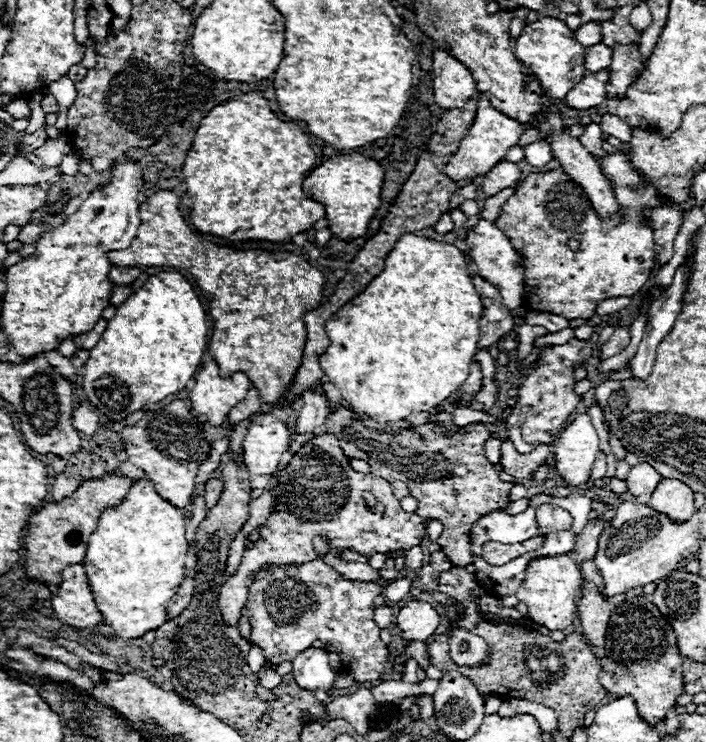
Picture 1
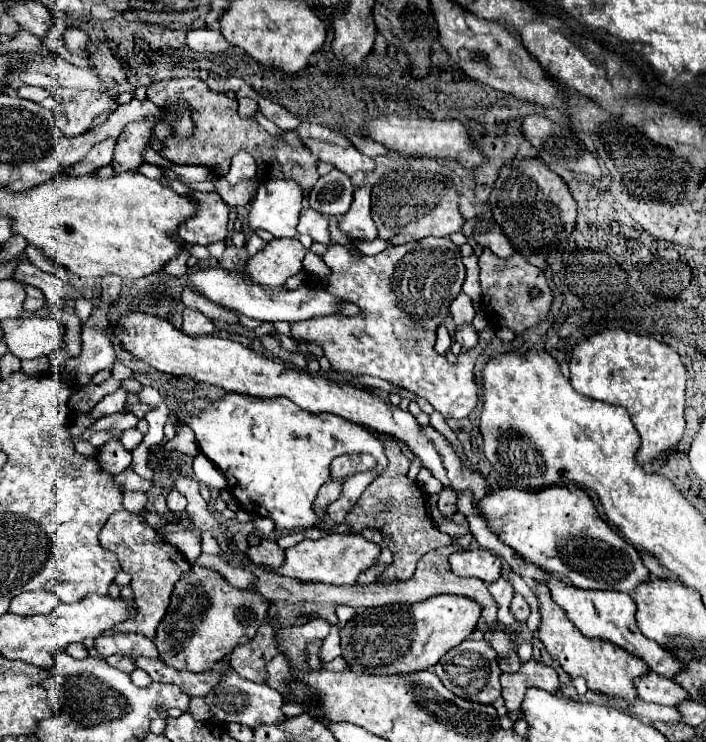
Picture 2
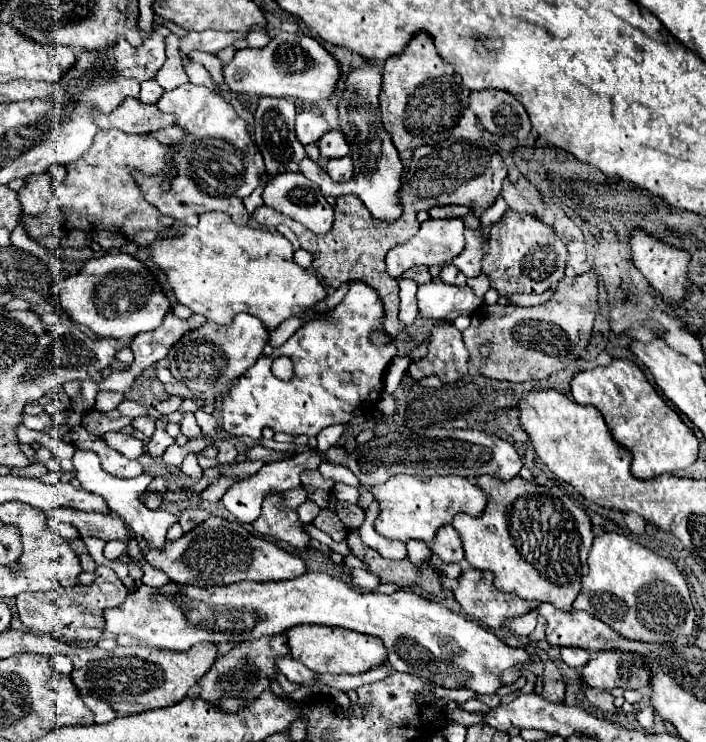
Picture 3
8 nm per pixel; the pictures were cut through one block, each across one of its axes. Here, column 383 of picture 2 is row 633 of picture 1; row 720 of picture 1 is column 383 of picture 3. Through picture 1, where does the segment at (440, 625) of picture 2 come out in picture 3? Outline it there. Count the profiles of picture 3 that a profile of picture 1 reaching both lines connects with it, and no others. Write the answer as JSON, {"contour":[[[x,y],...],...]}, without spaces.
{"contour":[[[294,626],[286,632],[290,656],[302,662],[316,674],[360,674],[374,666],[380,666],[386,660],[384,644],[378,638],[332,626]]]}

